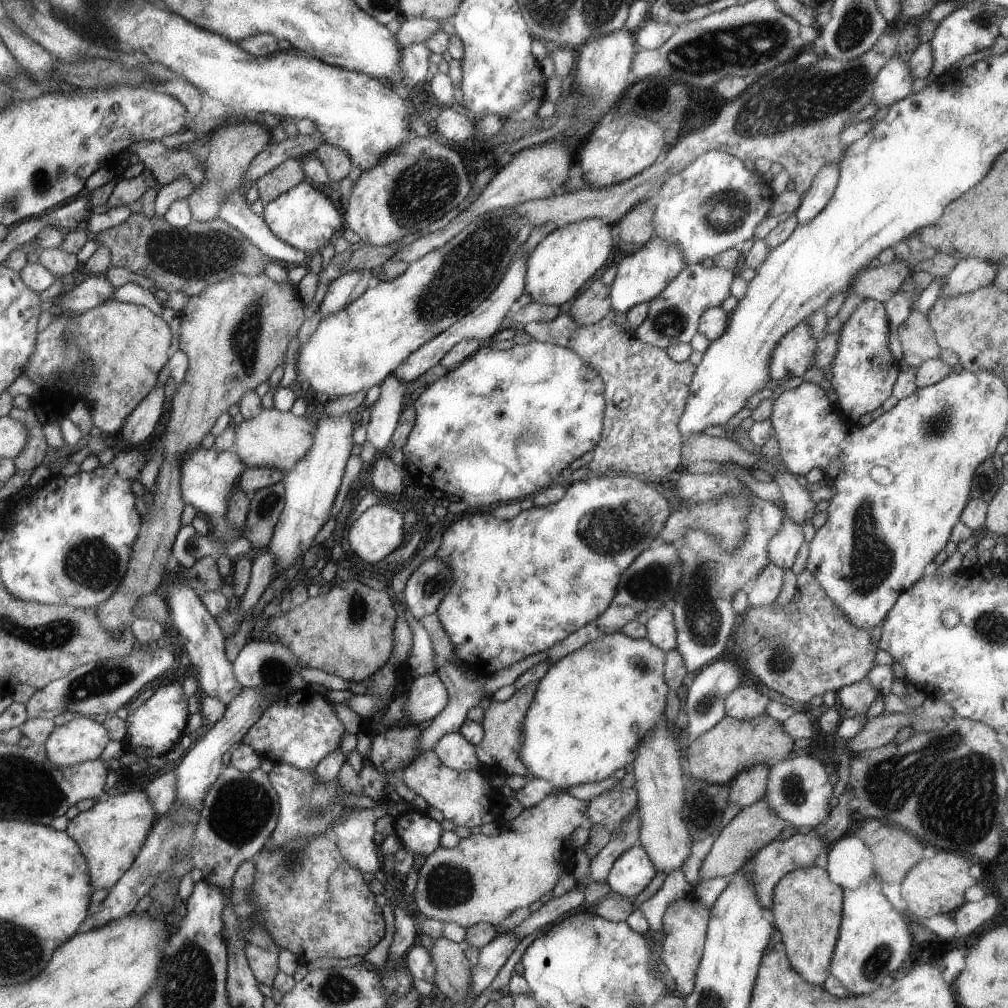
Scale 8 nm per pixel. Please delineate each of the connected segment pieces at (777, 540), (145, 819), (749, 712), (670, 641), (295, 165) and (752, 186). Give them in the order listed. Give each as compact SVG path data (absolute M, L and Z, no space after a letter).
M782 524L782 530L774 535L774 540L770 539L769 560L783 569L791 568L802 544L804 544L804 532L784 530Z
M146 789L132 790L120 796L109 796L108 800L97 802L91 809L80 811L73 819L69 820L66 832L81 845L82 852L85 853L86 860L89 864L89 875L93 877L93 887L96 891L101 888L112 888L126 871L130 870L136 862L140 848L144 847L146 832L150 832L156 820L156 809L151 801Z
M736 687L726 698L725 706L727 715L740 719L752 720L753 718L768 713L768 696L764 696L755 687Z
M662 607L645 624L647 628L646 638L662 648L664 652L670 652L677 647L677 632L673 617L672 608Z
M300 158L286 159L280 166L261 176L255 183L264 205L306 179Z
M708 151L685 169L672 175L658 190L654 198L655 237L677 244L685 253L685 262L695 265L704 258L713 257L729 248L736 248L754 237L756 226L769 216L772 206L772 189L757 171L746 170L738 157L722 151Z

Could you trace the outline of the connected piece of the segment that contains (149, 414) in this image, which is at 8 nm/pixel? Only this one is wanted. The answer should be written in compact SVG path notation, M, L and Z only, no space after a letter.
M164 385L155 386L149 395L142 399L140 406L125 420L125 426L121 428L122 438L128 440L134 447L140 447L146 442L154 430L158 428L162 416L164 416Z

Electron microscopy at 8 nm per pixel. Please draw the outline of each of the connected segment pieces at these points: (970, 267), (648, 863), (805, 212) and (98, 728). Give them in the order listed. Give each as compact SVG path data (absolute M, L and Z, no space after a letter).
M972 257L959 259L954 270L944 278L939 296L963 295L993 284L999 267Z
M636 844L616 859L606 882L616 894L634 899L654 880L656 867L646 849Z
M836 163L827 164L814 177L810 190L803 195L802 202L795 212L800 225L811 221L828 204L834 194L839 179L839 166Z
M75 715L69 723L56 727L44 746L50 762L62 768L99 758L108 742L110 736L104 723Z

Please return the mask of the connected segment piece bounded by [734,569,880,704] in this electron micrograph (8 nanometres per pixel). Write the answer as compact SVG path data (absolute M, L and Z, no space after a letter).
M804 569L797 576L797 591L782 612L770 607L744 611L744 621L736 636L737 659L744 670L796 702L810 702L826 691L860 682L876 664L879 646L872 643L868 629L855 627L843 610L826 594L813 571Z

